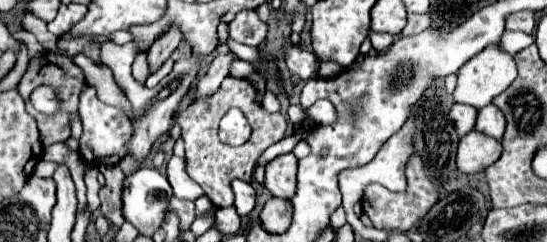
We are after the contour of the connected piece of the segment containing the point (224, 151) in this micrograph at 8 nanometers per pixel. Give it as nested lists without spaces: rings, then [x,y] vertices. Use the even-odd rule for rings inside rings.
[[[227,76],[217,92],[217,96],[211,98],[211,104],[207,104],[207,108],[203,108],[203,104],[191,104],[189,108],[185,108],[183,112],[177,114],[175,124],[181,128],[181,138],[185,142],[185,150],[187,150],[187,158],[185,158],[185,172],[201,186],[205,188],[205,194],[209,196],[209,200],[219,206],[233,206],[233,190],[231,190],[231,182],[233,180],[245,180],[251,182],[253,180],[253,170],[257,166],[259,156],[275,142],[279,142],[285,136],[285,128],[287,128],[287,118],[281,116],[279,112],[269,114],[263,110],[261,104],[257,104],[255,100],[255,90],[253,86],[245,80],[245,78],[233,78]],[[229,108],[241,108],[253,128],[251,138],[243,144],[243,146],[225,146],[221,144],[221,140],[217,140],[217,128],[219,128],[219,120],[223,118],[223,114]]]

